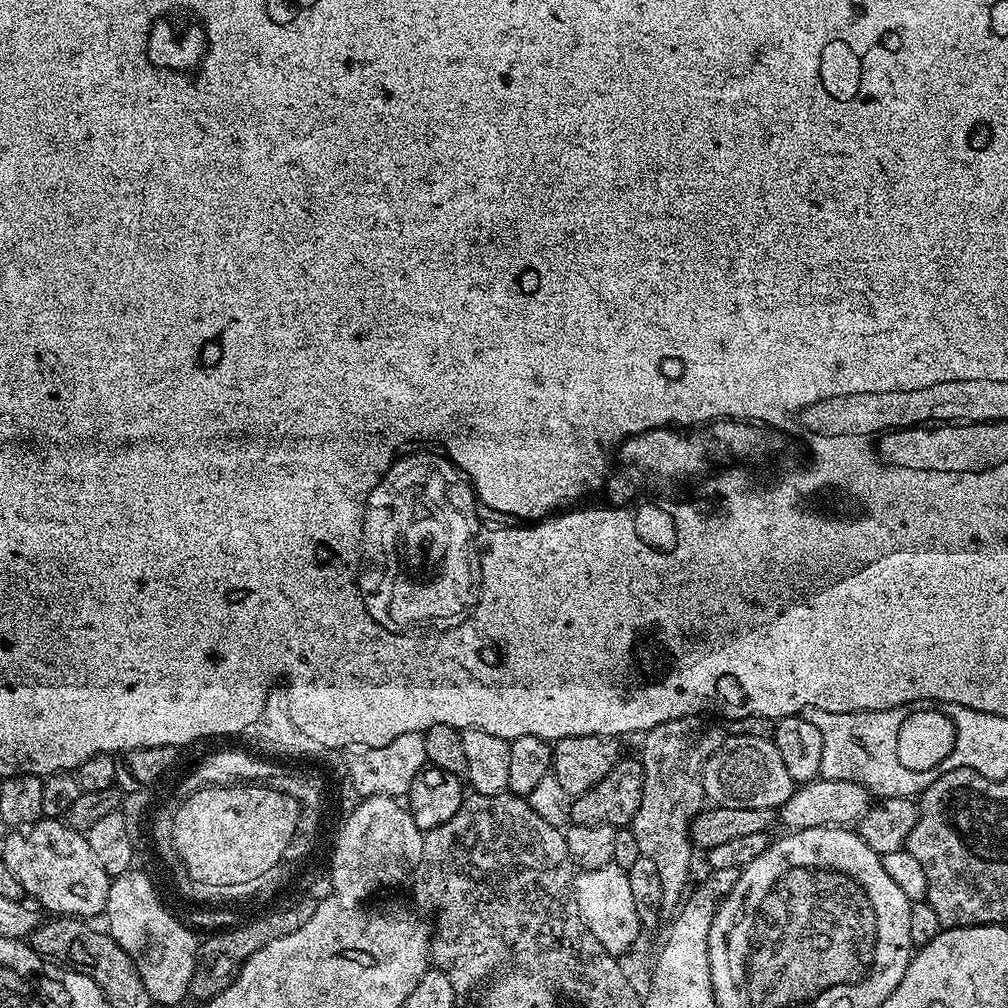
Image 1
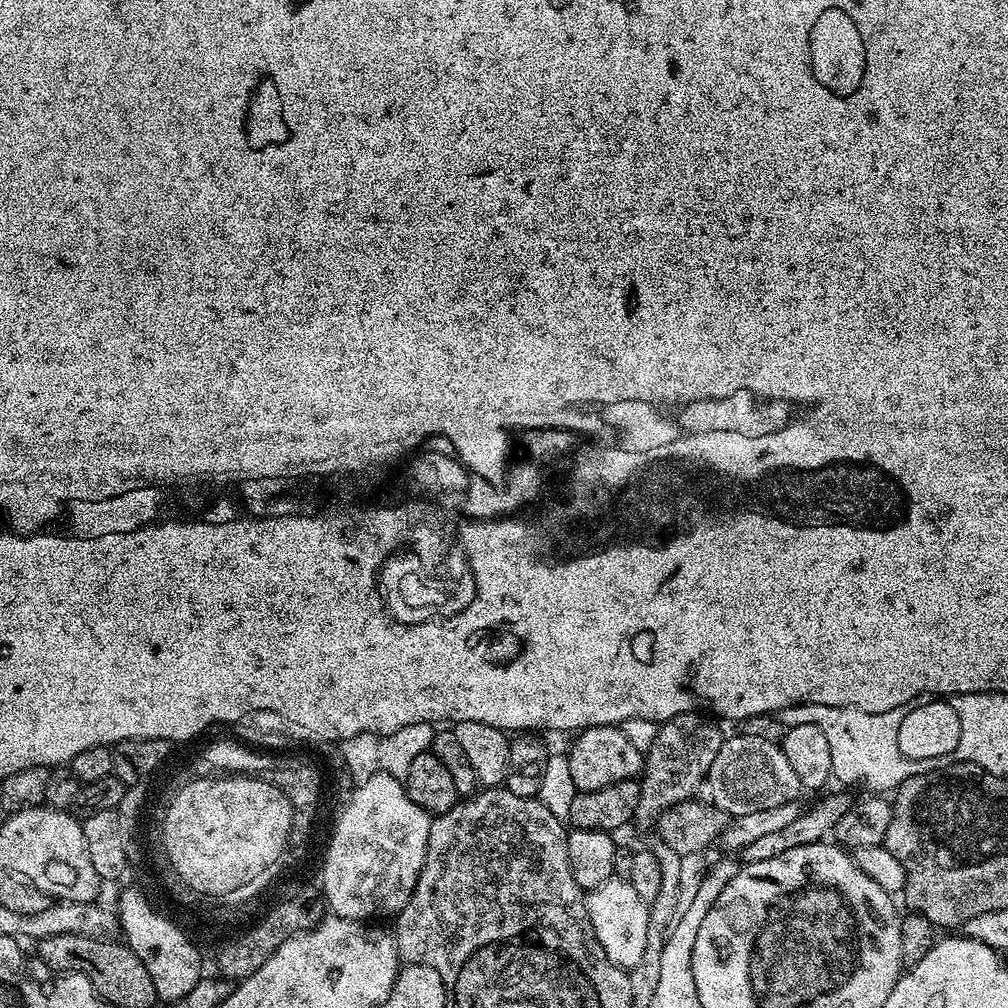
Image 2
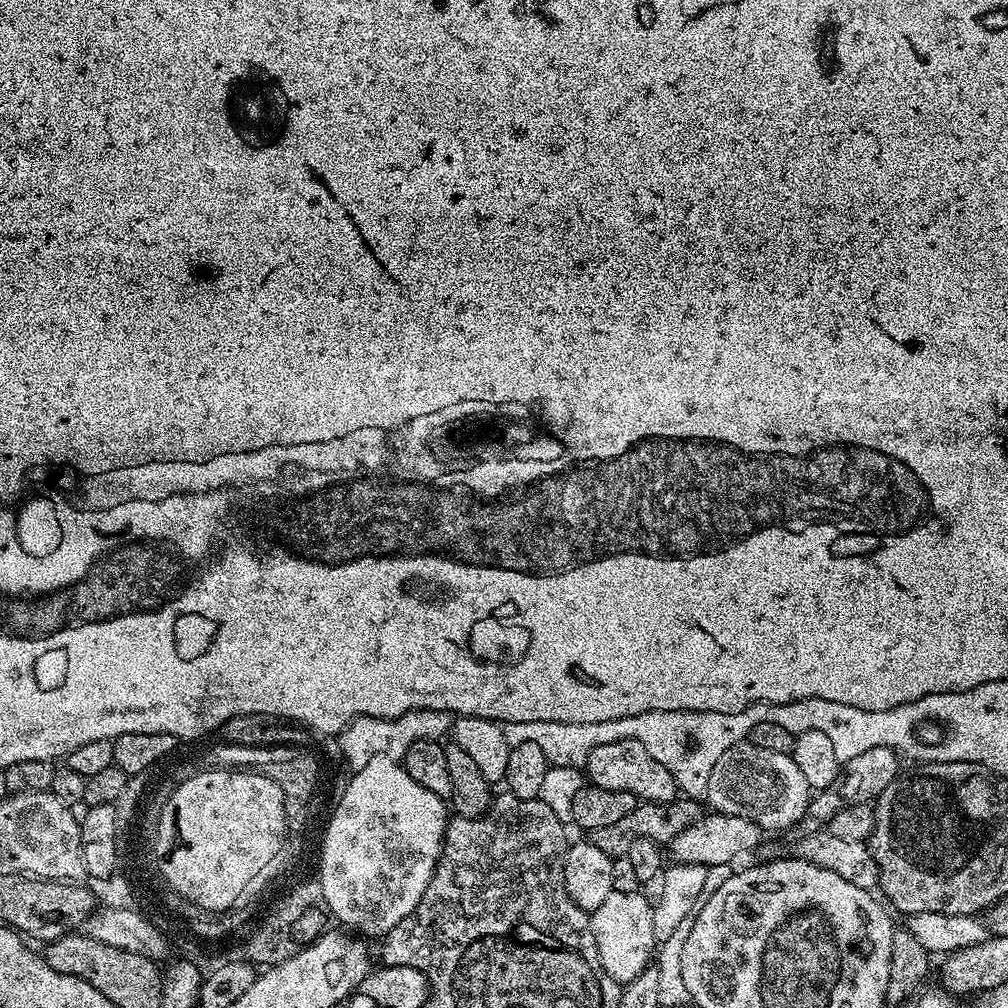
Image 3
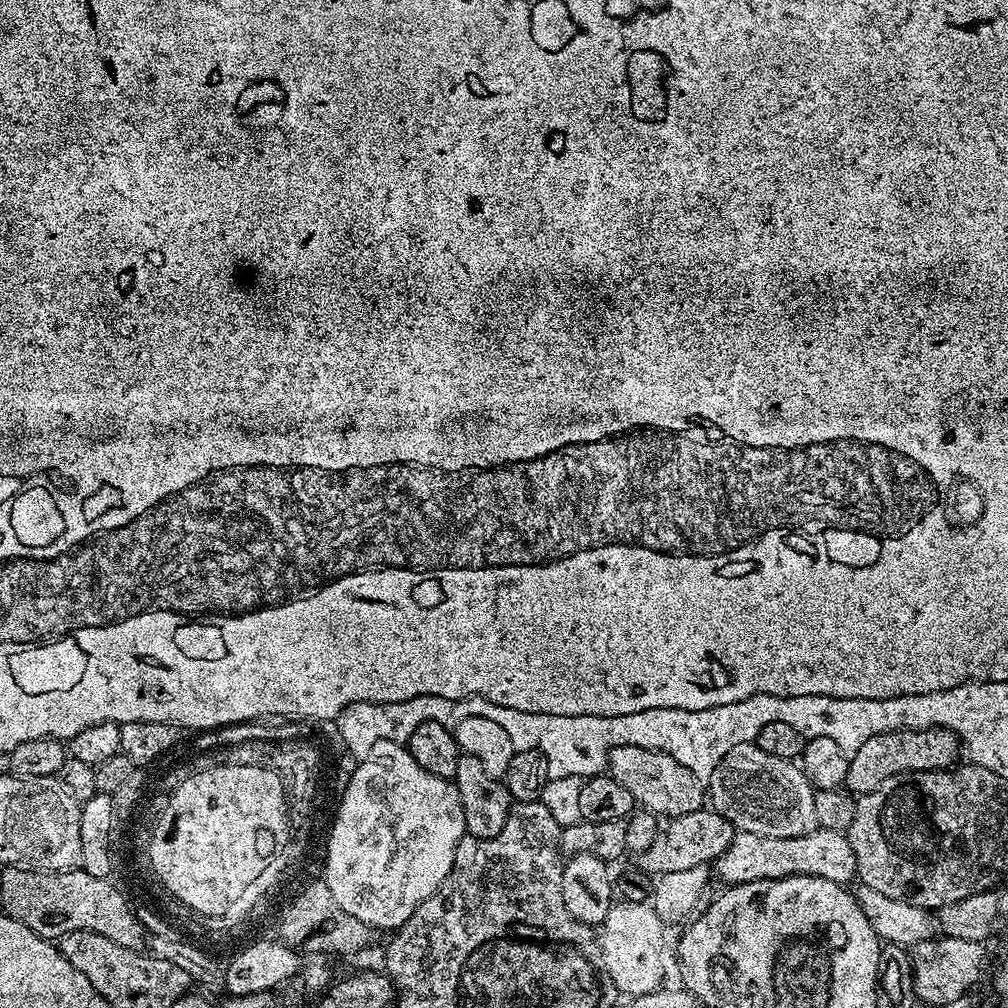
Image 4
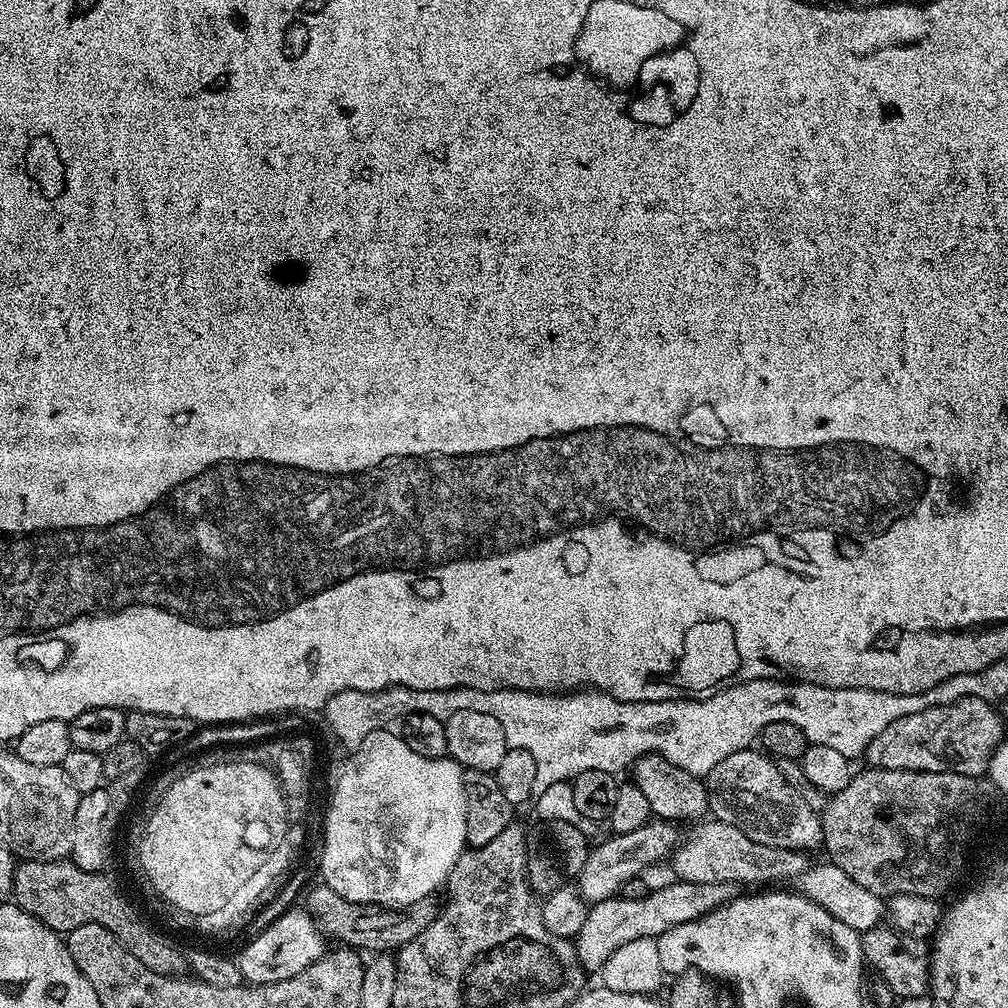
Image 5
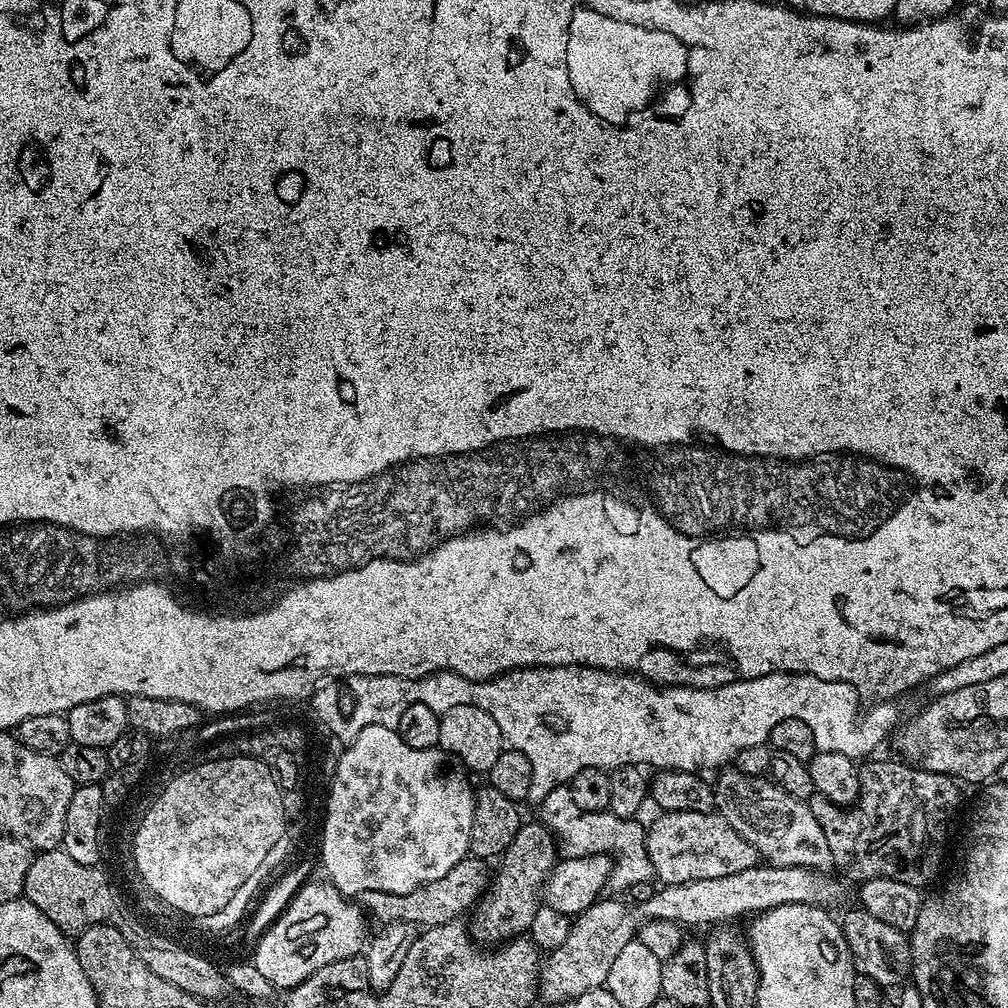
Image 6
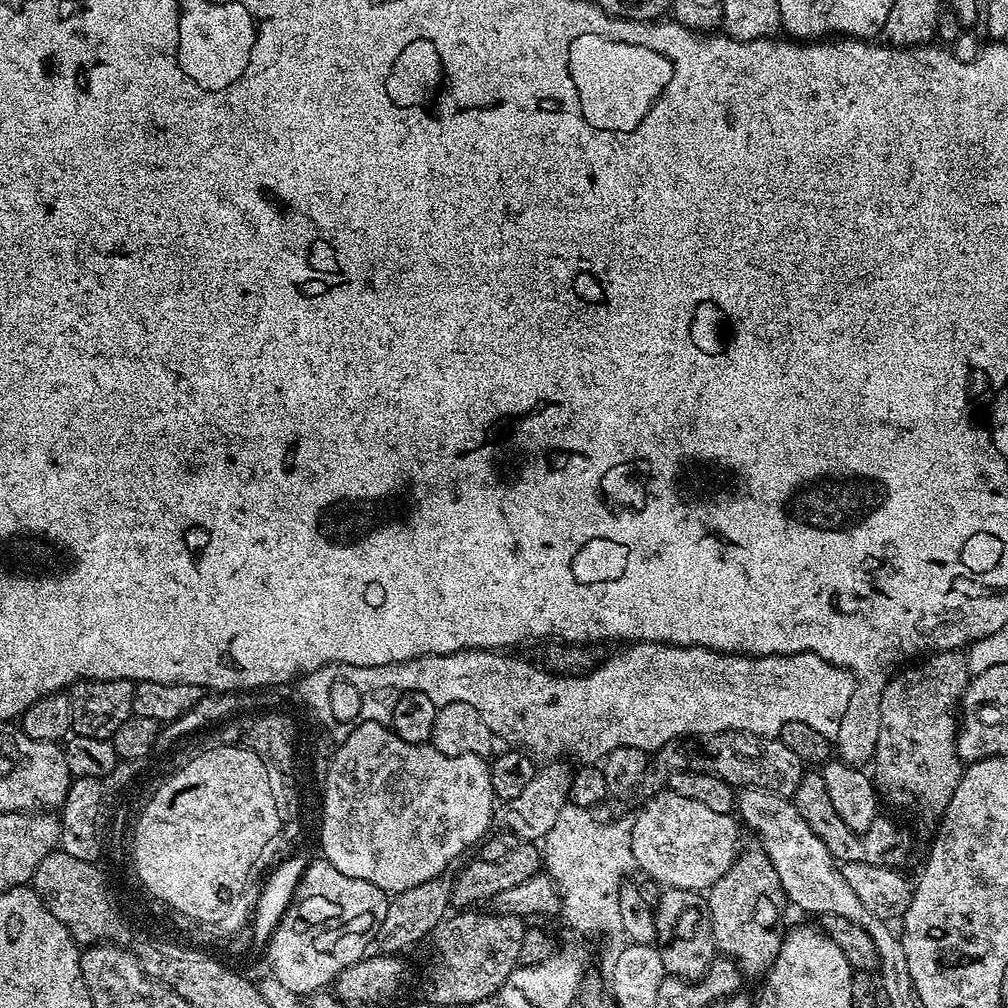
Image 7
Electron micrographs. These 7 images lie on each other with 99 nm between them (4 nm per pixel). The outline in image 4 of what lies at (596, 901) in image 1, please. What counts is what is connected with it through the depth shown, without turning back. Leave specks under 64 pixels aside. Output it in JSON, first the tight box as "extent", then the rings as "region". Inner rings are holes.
{"extent":[598,903,665,998],"region":[[[613,903],[609,908],[603,924],[598,928],[598,943],[600,946],[600,963],[605,977],[612,979],[612,984],[620,992],[625,992],[625,997],[631,998],[650,994],[661,987],[660,979],[664,976],[664,925],[665,921],[656,912],[651,903],[626,904]]]}

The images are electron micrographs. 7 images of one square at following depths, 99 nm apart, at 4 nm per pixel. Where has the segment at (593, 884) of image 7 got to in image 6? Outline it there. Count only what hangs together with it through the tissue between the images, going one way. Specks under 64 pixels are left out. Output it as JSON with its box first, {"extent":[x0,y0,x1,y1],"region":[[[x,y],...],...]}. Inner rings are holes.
{"extent":[539,786,650,890],"region":[[[561,786],[550,790],[546,794],[543,804],[539,805],[539,819],[552,830],[552,835],[556,837],[561,845],[564,844],[578,856],[589,854],[611,854],[613,857],[620,856],[618,863],[612,869],[611,883],[617,884],[624,890],[630,890],[634,882],[648,881],[648,864],[650,858],[644,860],[646,850],[645,825],[639,819],[633,818],[623,820],[614,815],[613,812],[587,812],[574,803],[574,794],[570,794],[567,786]]]}

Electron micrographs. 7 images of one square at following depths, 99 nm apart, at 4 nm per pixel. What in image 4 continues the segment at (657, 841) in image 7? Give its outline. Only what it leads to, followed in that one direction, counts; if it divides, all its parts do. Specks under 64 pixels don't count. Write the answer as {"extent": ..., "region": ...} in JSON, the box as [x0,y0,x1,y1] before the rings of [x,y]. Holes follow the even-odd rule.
{"extent":[714,826,856,885],"region":[[[817,826],[814,831],[798,838],[770,838],[769,836],[759,836],[749,832],[737,831],[733,835],[730,846],[721,856],[714,861],[714,876],[720,880],[725,880],[725,885],[745,884],[746,882],[758,882],[759,880],[777,880],[787,876],[813,876],[814,878],[826,878],[830,882],[838,882],[847,885],[848,880],[855,881],[856,859],[854,852],[850,850],[847,835],[843,832],[826,830]]]}

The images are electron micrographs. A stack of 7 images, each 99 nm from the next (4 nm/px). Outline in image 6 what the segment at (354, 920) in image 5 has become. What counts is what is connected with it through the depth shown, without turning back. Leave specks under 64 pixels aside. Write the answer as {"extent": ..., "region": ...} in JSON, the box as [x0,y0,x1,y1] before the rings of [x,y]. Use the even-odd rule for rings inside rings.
{"extent":[362,854,490,928],"region":[[[471,854],[464,857],[454,870],[449,870],[444,877],[429,884],[423,884],[410,894],[386,894],[385,892],[365,892],[362,907],[369,917],[377,920],[380,926],[387,924],[408,924],[433,928],[439,924],[451,924],[459,921],[463,912],[471,913],[474,905],[481,899],[490,884],[490,872],[483,859]]]}

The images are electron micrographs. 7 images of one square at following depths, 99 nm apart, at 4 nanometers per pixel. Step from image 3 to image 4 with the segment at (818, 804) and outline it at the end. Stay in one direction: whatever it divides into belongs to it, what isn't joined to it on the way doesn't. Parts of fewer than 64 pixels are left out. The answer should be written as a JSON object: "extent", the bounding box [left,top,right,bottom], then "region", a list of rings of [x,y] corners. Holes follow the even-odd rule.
{"extent":[845,728,960,796],"region":[[[944,728],[900,729],[874,735],[849,757],[845,789],[856,796],[873,792],[886,778],[917,772],[947,771],[957,763],[960,743]]]}

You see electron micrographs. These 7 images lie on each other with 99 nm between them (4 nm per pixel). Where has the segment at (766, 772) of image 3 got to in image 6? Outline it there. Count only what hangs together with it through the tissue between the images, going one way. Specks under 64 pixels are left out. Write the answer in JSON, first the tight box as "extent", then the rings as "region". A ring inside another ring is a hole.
{"extent":[714,770,833,870],"region":[[[733,770],[733,772],[721,771],[720,777],[714,780],[714,791],[716,794],[715,811],[723,816],[746,842],[750,842],[757,853],[767,863],[778,866],[802,866],[803,868],[815,868],[817,870],[828,870],[833,867],[830,846],[826,843],[826,834],[822,834],[822,826],[818,826],[818,818],[808,809],[807,803],[792,797],[786,790],[780,787],[767,775],[752,776],[749,772]]]}

